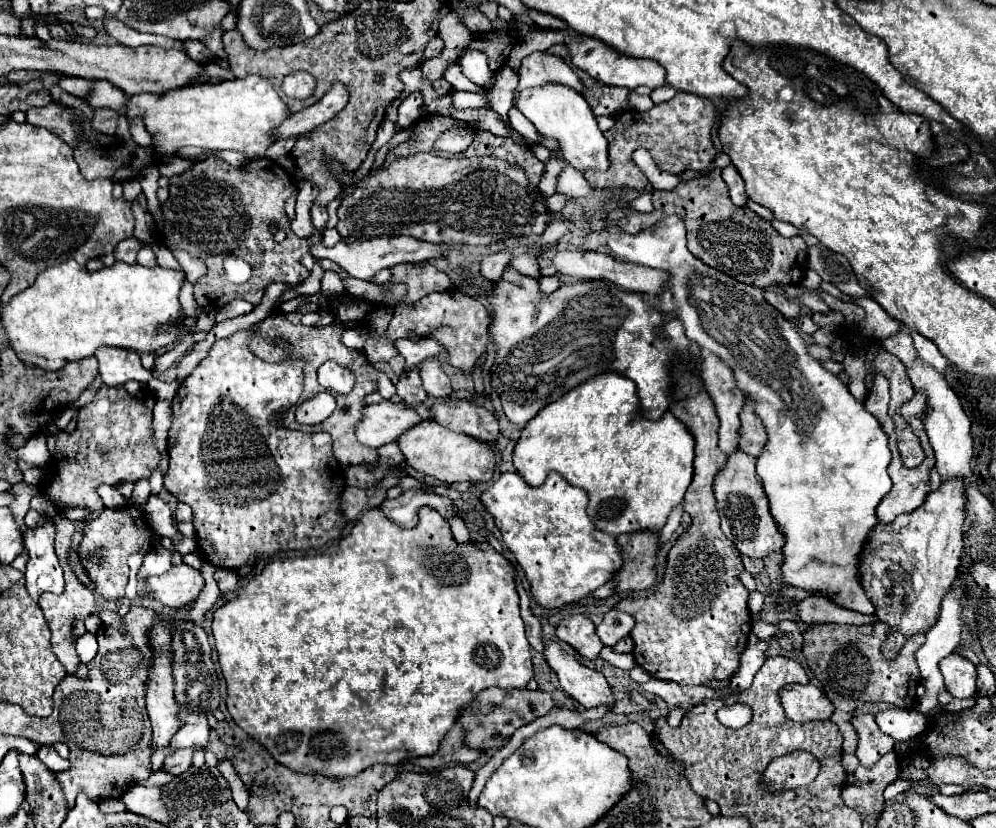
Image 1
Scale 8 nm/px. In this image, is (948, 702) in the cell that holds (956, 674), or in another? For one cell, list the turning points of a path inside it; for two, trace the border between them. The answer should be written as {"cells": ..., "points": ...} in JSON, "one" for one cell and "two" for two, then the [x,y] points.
{"cells":"two","points":[[945,690],[950,692],[952,696],[958,699],[968,699],[971,697],[975,697]]}

